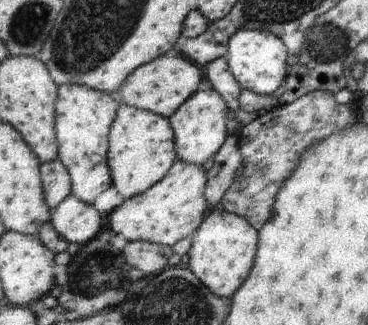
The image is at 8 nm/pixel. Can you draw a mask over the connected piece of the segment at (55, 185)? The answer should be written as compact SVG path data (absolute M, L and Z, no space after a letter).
M48 162L41 166L41 176L44 184L45 200L51 211L72 195L72 180L68 168L61 162Z

